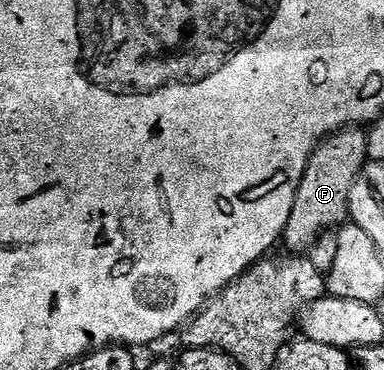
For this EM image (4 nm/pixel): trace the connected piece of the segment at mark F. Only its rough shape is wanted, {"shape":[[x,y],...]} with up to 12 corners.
{"shape":[[336,131],[313,150],[285,226],[308,253],[346,222],[367,134]]}

